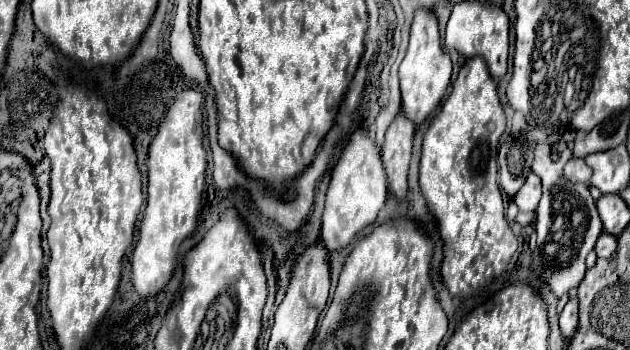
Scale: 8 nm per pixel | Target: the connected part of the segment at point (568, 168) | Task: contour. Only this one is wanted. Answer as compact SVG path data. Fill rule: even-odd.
M571 158L571 160L565 164L563 176L565 176L565 180L569 180L569 182L585 182L585 184L589 184L591 168L585 164L585 160L581 160L581 158Z

